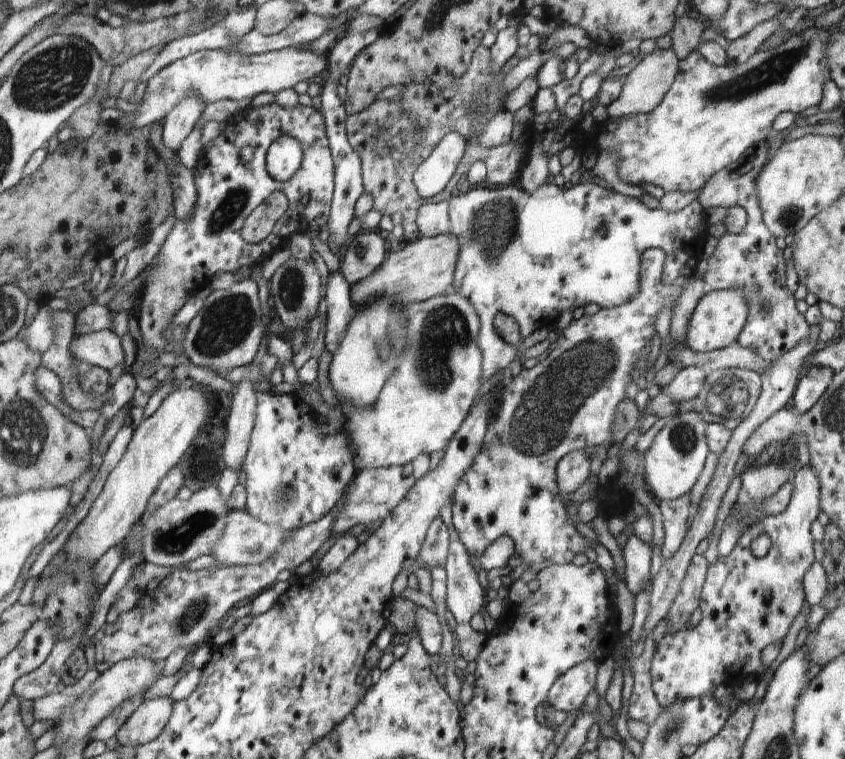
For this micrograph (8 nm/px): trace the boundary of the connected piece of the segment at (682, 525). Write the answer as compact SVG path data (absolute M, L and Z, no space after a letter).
M690 494L678 499L660 501L660 512L664 520L664 542L662 542L663 560L668 560L684 542L686 532L690 530Z

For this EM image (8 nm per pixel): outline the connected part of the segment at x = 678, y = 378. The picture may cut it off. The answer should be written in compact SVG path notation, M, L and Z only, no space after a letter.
M696 366L682 367L681 372L674 376L670 384L666 384L659 392L668 394L674 402L684 402L696 398L702 390L702 384L706 380L706 372Z

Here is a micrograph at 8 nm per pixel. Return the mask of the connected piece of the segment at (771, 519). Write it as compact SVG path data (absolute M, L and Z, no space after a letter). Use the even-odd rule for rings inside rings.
M811 466L798 467L786 510L750 524L728 556L720 555L714 564L709 564L700 596L702 620L696 626L666 635L652 658L650 680L661 708L688 698L708 698L708 694L724 680L726 664L722 662L722 654L728 650L730 664L736 660L736 654L742 654L744 675L753 675L758 681L764 677L770 666L761 660L763 649L774 642L784 642L806 601L804 574L815 561L811 528L820 512L818 478ZM762 534L766 534L772 544L768 554L758 559L749 546Z

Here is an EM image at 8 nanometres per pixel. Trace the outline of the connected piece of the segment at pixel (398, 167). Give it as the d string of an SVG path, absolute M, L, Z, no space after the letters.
M480 45L474 50L474 54L472 54L472 62L470 62L468 70L464 72L464 76L454 80L454 84L447 89L441 89L440 86L436 85L436 82L431 81L426 81L419 85L414 83L403 85L399 90L400 94L393 100L377 99L360 114L347 116L346 128L348 141L350 146L352 146L352 149L359 155L363 164L362 175L364 192L372 195L372 198L374 199L373 208L380 215L392 216L396 212L402 214L403 221L401 224L404 226L404 243L415 241L420 236L420 230L418 230L418 224L416 224L416 216L418 215L420 206L424 205L424 200L422 200L414 185L416 170L418 170L418 166L432 154L433 148L436 147L436 144L440 142L446 134L453 131L458 132L458 134L460 134L466 141L466 151L464 158L462 158L464 174L468 174L468 168L470 168L474 162L482 160L484 165L487 166L486 185L490 188L496 189L517 183L520 170L522 170L524 161L528 156L529 146L526 144L527 139L523 138L516 142L510 140L501 146L483 147L479 142L479 136L482 133L482 123L478 122L472 114L468 114L467 111L470 110L468 106L472 106L472 104L470 104L472 98L481 94L482 84L493 84L495 88L499 89L502 86L504 76L506 76L518 62L520 62L520 59L515 56L510 58L510 60L496 72L496 76L492 76L494 70L490 68L490 64L492 64L490 48L485 48Z

